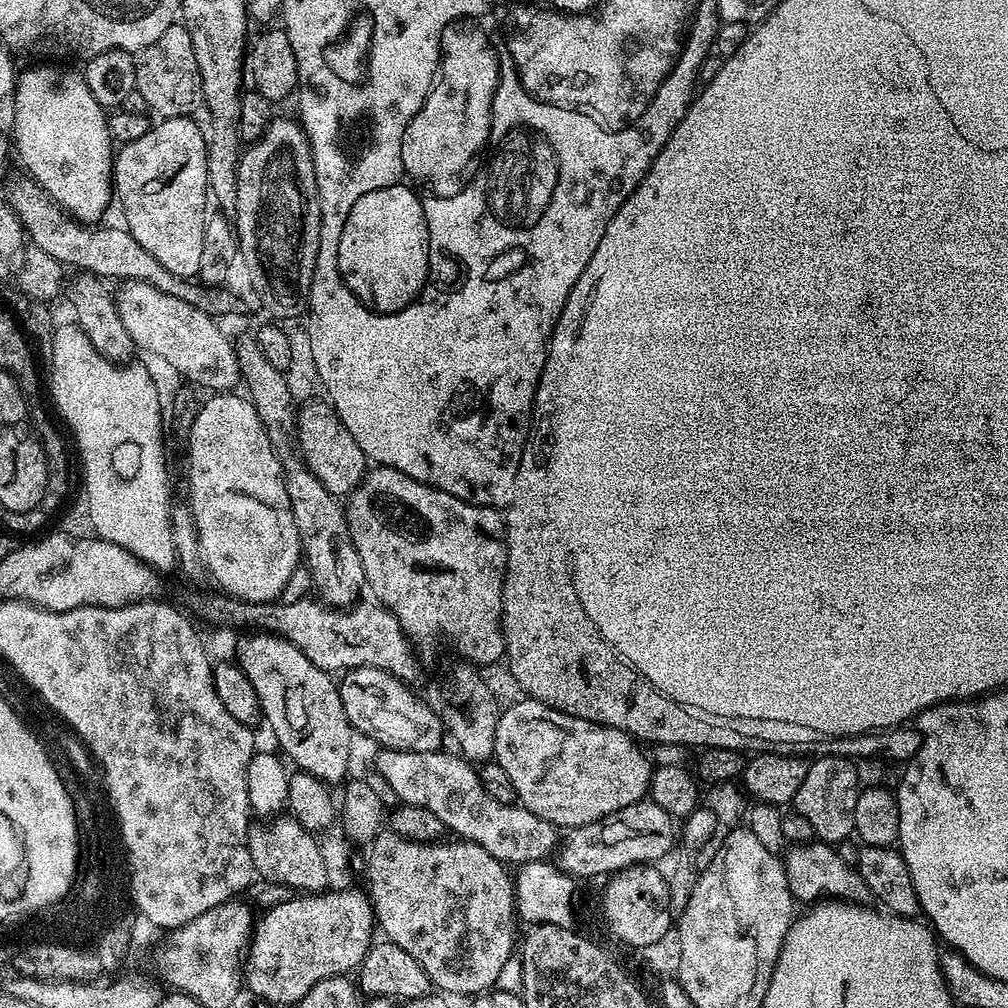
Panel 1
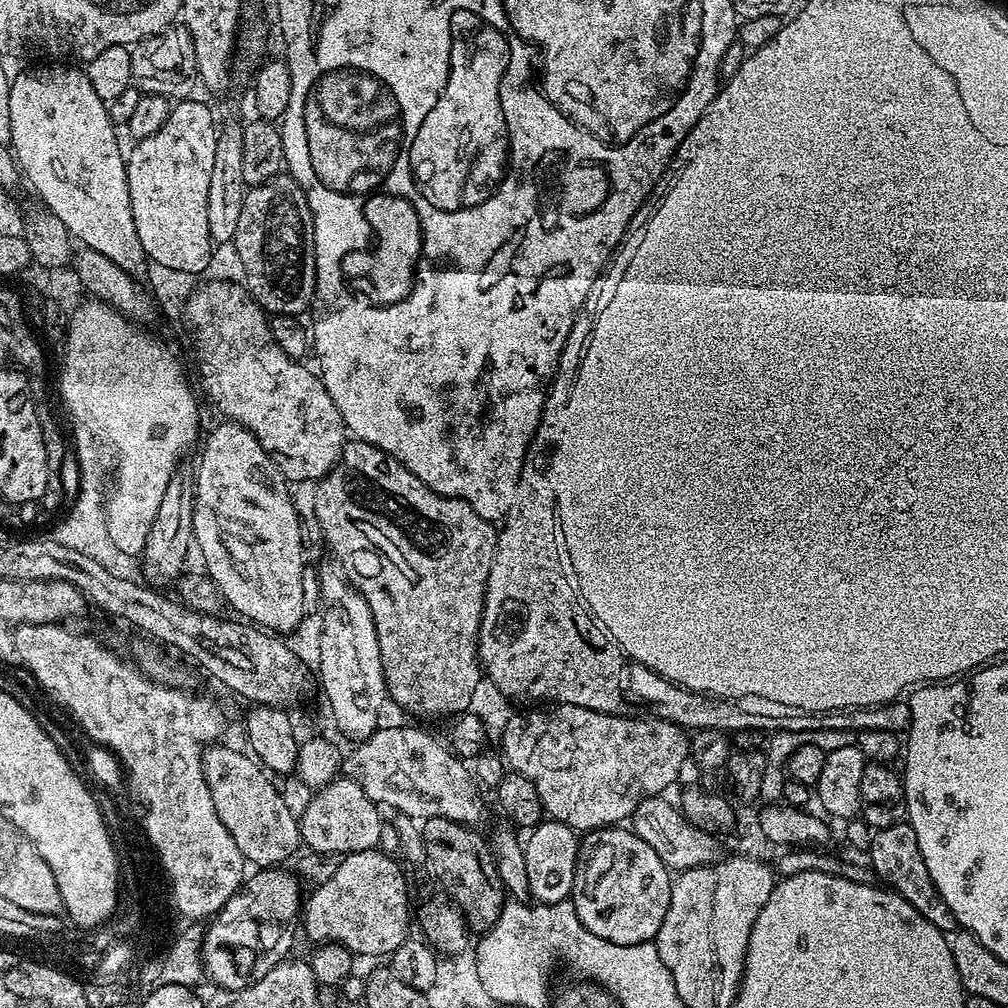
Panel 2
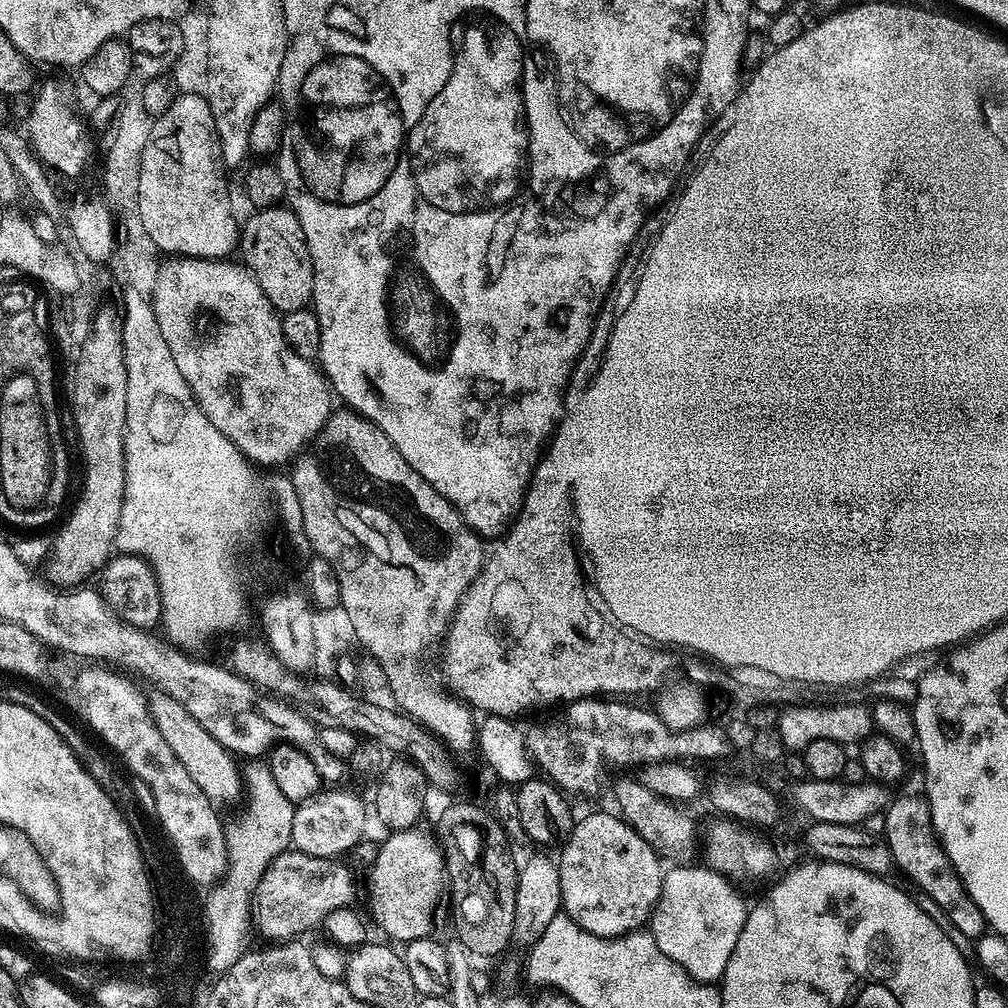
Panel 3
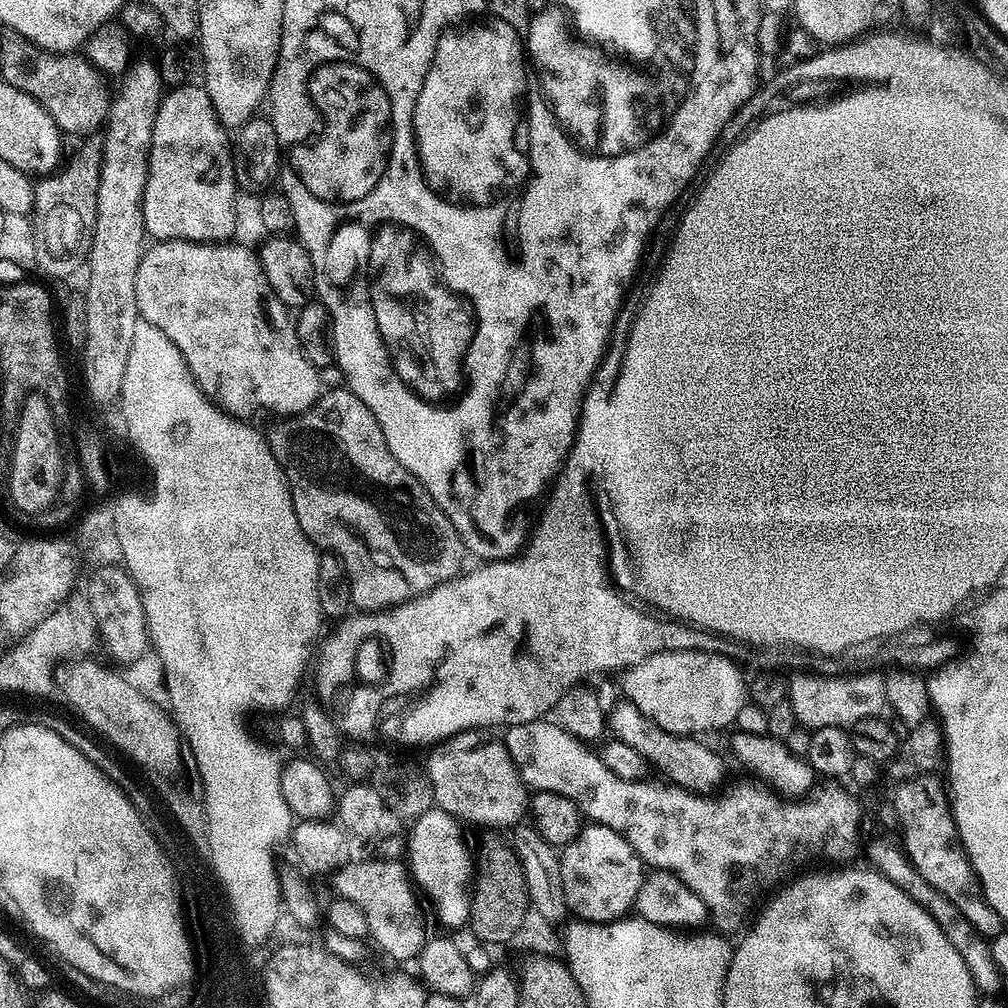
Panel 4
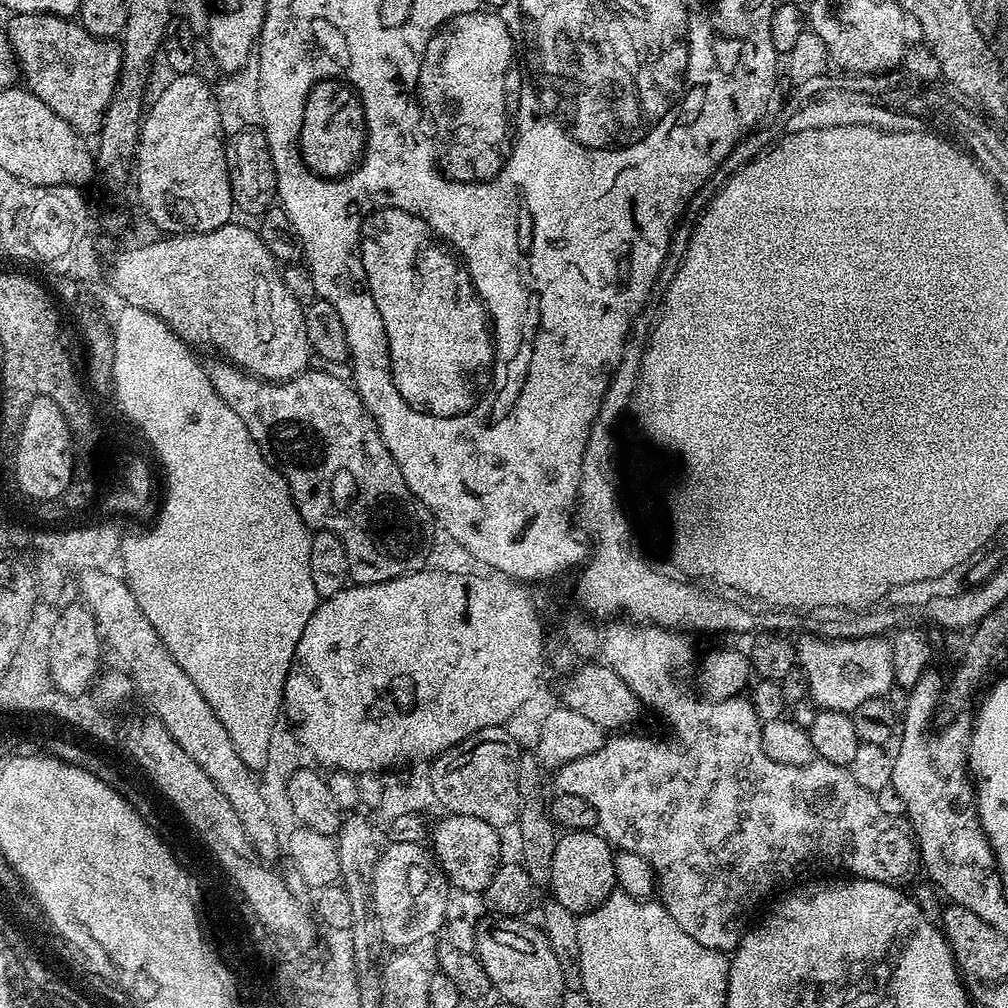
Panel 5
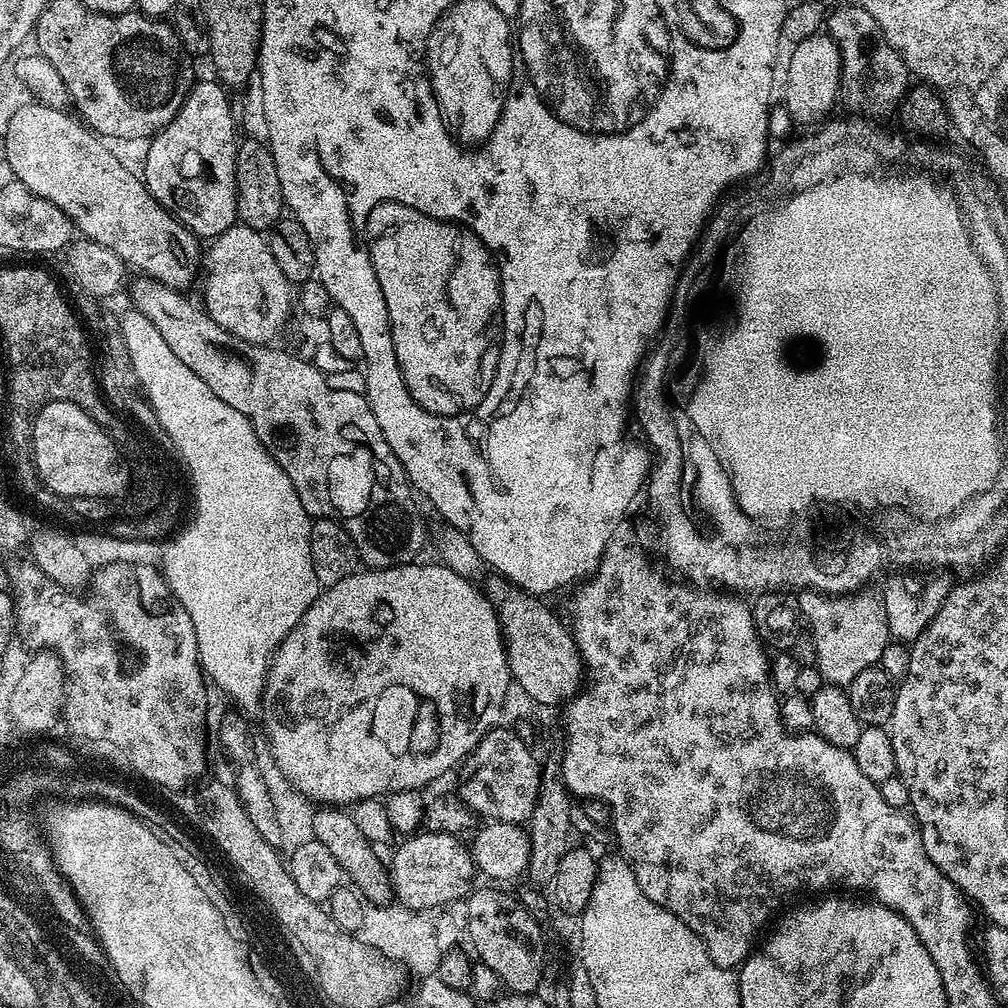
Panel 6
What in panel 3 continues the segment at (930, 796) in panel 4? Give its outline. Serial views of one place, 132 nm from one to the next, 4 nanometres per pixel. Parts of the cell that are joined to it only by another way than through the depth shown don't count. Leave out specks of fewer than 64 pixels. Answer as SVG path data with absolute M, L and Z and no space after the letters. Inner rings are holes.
M923 795L896 796L884 812L884 835L882 837L892 855L893 865L901 868L938 907L944 911L943 919L953 924L969 942L975 942L985 935L984 916L977 904L964 891L964 884L952 869L948 855L944 853L937 834L932 829L928 802Z

